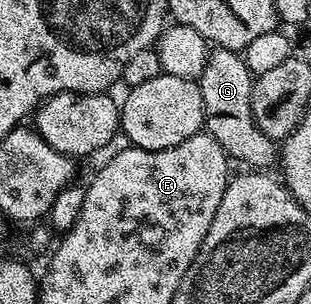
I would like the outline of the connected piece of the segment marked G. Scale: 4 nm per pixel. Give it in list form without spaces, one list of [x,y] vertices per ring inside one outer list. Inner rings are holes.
[[[216,47],[210,51],[208,64],[197,80],[205,114],[206,133],[219,141],[230,159],[246,162],[249,168],[269,168],[279,158],[279,146],[255,124],[251,112],[251,92],[254,74],[250,72],[244,57],[238,51]]]

